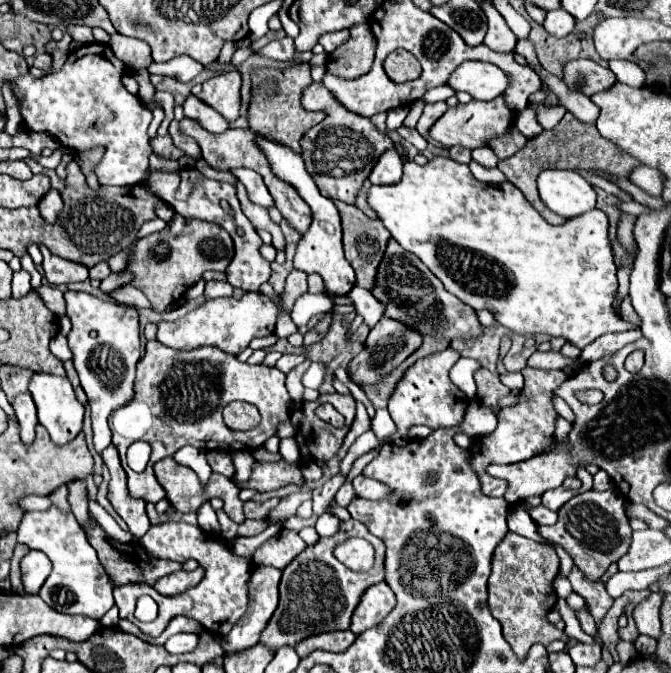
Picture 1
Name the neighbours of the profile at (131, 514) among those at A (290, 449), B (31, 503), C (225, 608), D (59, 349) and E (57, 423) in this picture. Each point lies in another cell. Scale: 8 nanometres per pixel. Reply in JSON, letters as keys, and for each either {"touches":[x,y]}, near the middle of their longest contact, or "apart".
{"A":"apart","B":"apart","C":{"touches":[145,533]},"D":"apart","E":"apart"}

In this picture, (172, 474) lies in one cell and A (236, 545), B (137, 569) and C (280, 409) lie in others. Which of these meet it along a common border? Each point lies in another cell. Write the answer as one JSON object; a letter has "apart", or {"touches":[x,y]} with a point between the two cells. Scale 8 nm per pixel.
{"A":"apart","B":"apart","C":{"touches":[156,476]}}

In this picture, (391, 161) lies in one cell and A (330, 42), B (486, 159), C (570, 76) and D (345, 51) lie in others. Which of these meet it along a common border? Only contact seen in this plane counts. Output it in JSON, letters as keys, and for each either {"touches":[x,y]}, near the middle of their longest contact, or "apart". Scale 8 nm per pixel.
{"A":"apart","B":"apart","C":"apart","D":"apart"}

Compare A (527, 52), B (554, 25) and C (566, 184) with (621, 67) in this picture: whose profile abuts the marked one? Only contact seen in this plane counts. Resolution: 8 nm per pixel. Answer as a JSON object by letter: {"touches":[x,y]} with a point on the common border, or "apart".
{"A":"apart","B":"apart","C":"apart"}

